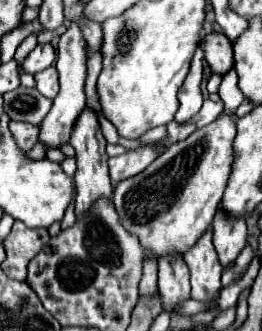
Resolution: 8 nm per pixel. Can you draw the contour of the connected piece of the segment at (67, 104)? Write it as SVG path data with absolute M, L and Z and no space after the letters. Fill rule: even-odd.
M72 22L66 32L60 36L60 44L58 44L58 58L56 58L56 68L60 74L60 92L54 98L54 104L48 112L48 116L44 118L42 132L40 132L40 140L48 146L48 148L58 148L60 144L68 142L68 136L72 132L74 120L78 118L80 110L84 110L86 106L86 94L84 94L84 82L86 82L86 62L88 62L88 52L86 52L86 40L82 36L80 24Z

